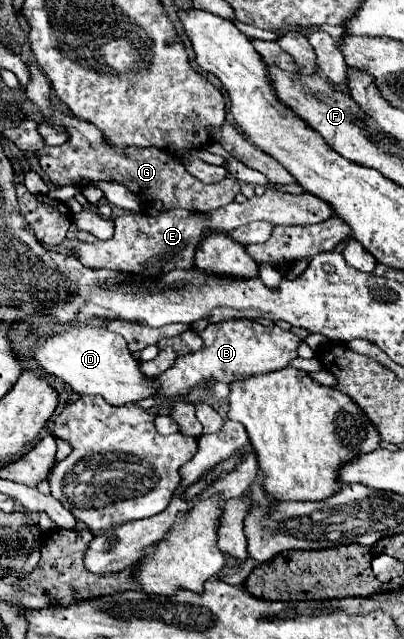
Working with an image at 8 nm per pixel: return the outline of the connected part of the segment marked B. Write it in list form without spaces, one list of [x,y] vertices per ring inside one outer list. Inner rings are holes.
[[[228,319],[224,323],[212,323],[204,331],[200,331],[200,337],[204,337],[206,349],[196,351],[192,355],[176,357],[174,365],[154,379],[158,387],[154,397],[182,395],[184,401],[190,401],[190,403],[196,403],[196,401],[210,403],[212,391],[206,387],[208,383],[212,381],[234,383],[240,379],[280,371],[288,367],[288,363],[294,357],[298,357],[296,347],[300,343],[300,337],[296,337],[292,331],[284,331],[276,325],[262,325],[250,319]]]

